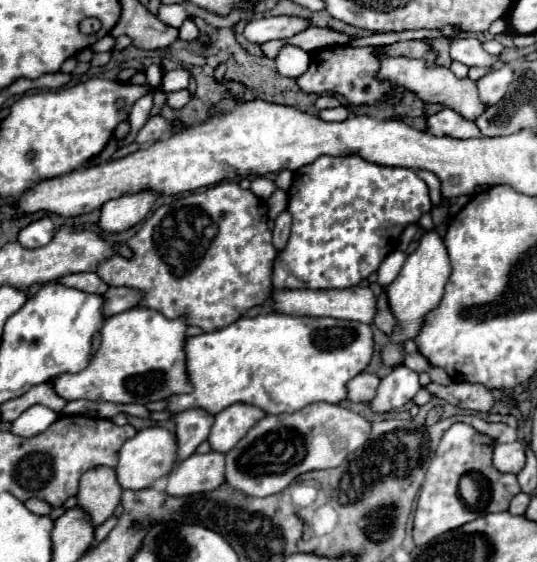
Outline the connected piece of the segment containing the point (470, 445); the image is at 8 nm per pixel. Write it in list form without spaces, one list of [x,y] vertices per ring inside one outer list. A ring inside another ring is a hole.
[[[454,423],[442,437],[438,451],[430,463],[430,469],[426,473],[426,479],[420,489],[416,515],[414,515],[414,543],[424,545],[430,539],[452,531],[468,521],[474,521],[480,513],[472,511],[464,505],[464,501],[458,497],[458,481],[464,473],[482,473],[490,483],[490,511],[506,511],[512,495],[520,493],[520,485],[516,481],[516,475],[504,475],[492,467],[492,443],[484,439],[474,427],[468,427],[466,423]]]

